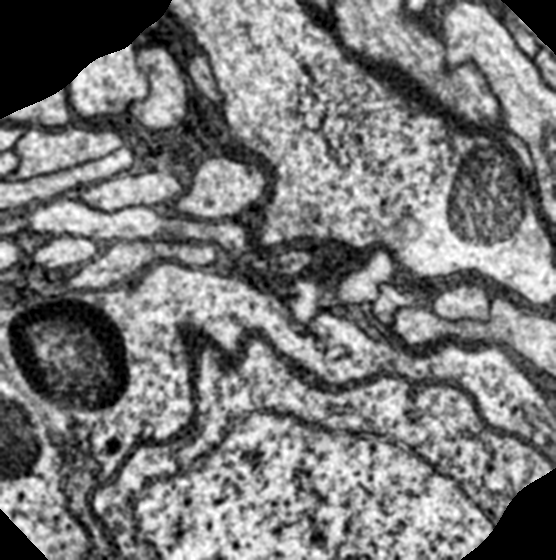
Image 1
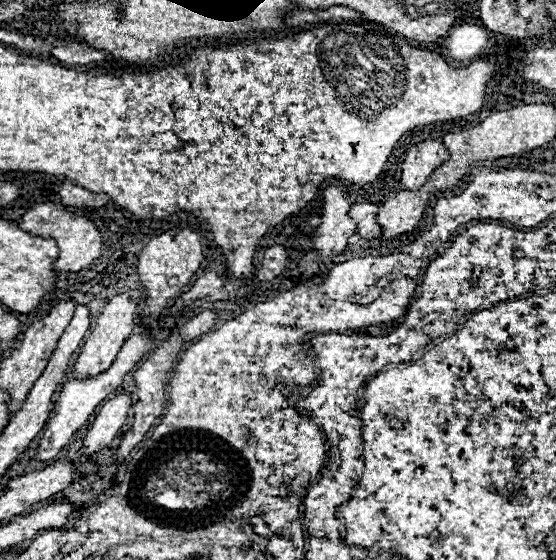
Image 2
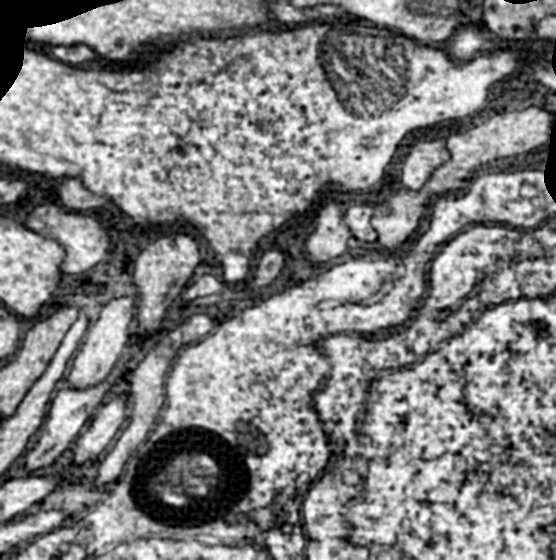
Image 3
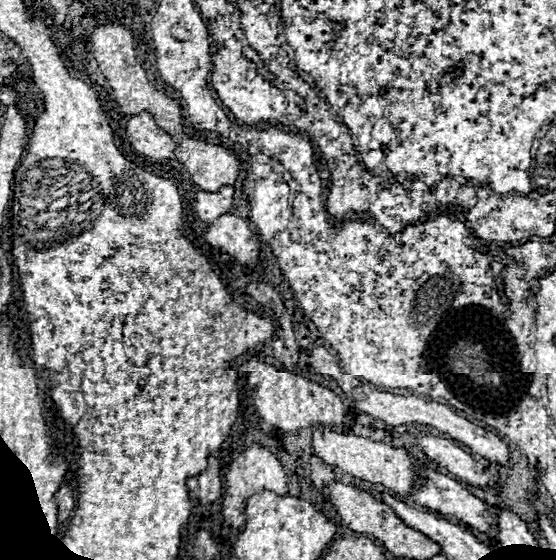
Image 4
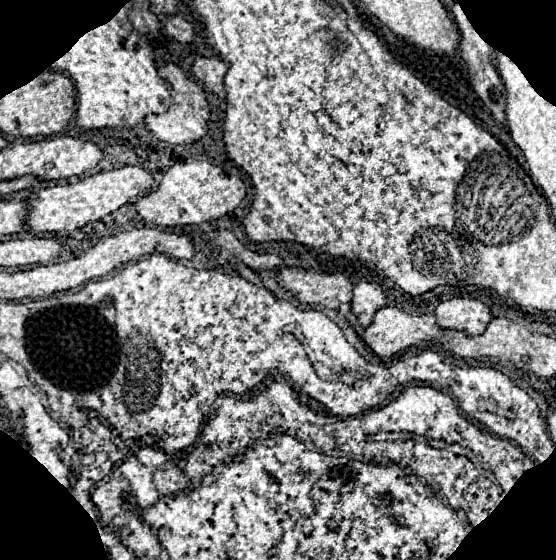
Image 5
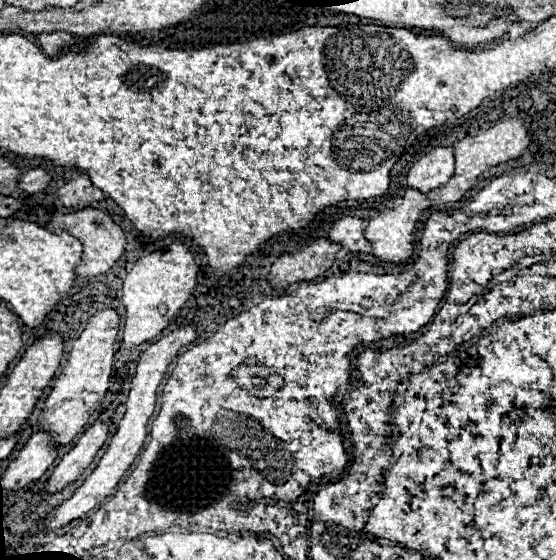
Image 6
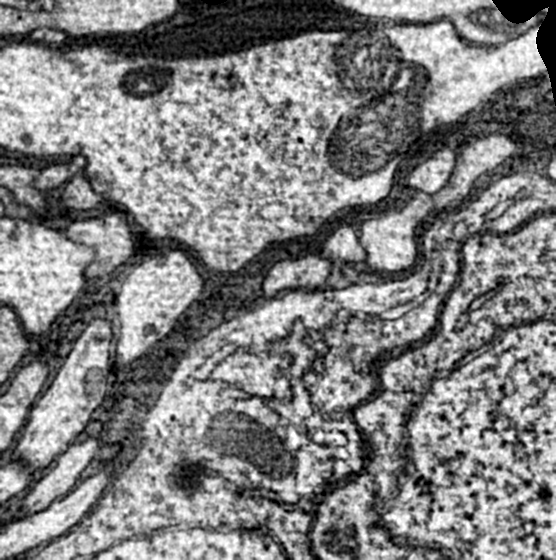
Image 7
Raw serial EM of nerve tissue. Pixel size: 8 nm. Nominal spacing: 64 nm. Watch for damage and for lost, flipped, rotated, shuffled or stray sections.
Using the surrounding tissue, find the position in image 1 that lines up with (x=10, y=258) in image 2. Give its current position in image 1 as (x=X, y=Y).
(x=110, y=70)

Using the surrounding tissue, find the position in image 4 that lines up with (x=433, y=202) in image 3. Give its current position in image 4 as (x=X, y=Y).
(x=187, y=128)

